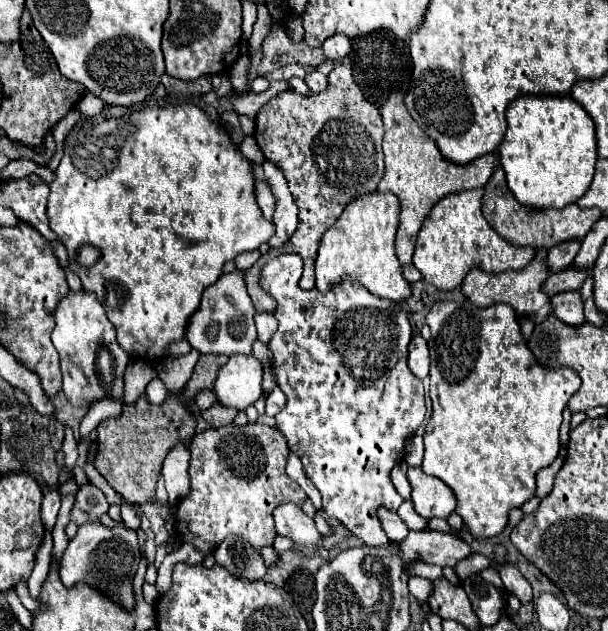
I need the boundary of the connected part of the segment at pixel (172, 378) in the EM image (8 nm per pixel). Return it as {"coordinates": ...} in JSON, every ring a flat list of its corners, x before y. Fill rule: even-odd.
{"coordinates":[[192,350,190,354,186,356,180,356,180,358,166,358,160,366,160,378,162,382,166,384,168,392,174,396,174,394,180,394,182,388,186,386,186,382,190,380,192,376,192,370,198,362,200,354,198,350]]}

